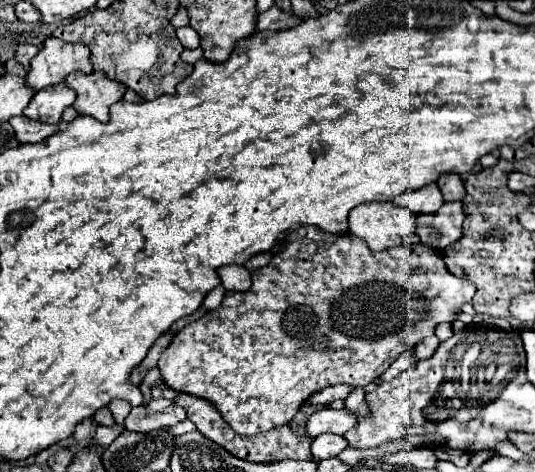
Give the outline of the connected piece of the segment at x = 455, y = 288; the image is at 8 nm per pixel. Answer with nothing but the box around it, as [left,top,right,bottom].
[159,227,475,435]

